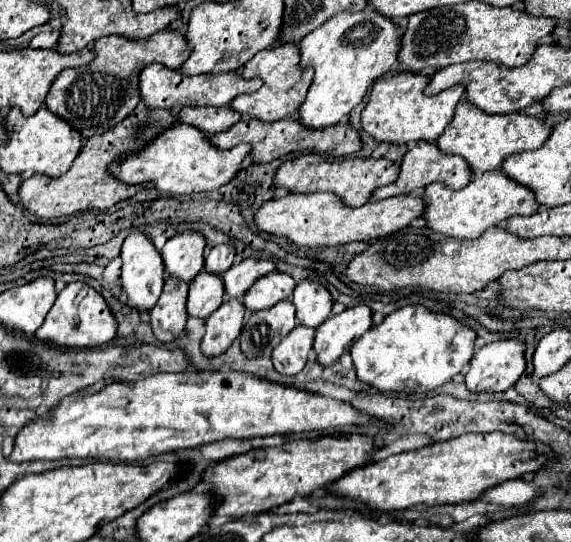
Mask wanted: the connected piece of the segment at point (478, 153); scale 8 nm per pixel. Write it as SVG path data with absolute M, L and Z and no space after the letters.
M462 99L456 107L452 125L448 125L444 129L444 135L440 135L440 139L436 143L444 153L464 157L468 161L470 169L474 171L474 175L482 175L486 171L498 169L500 163L512 153L538 149L550 137L550 131L552 131L552 125L548 125L536 117L522 115L522 113L488 115L488 113L476 109L476 105Z

